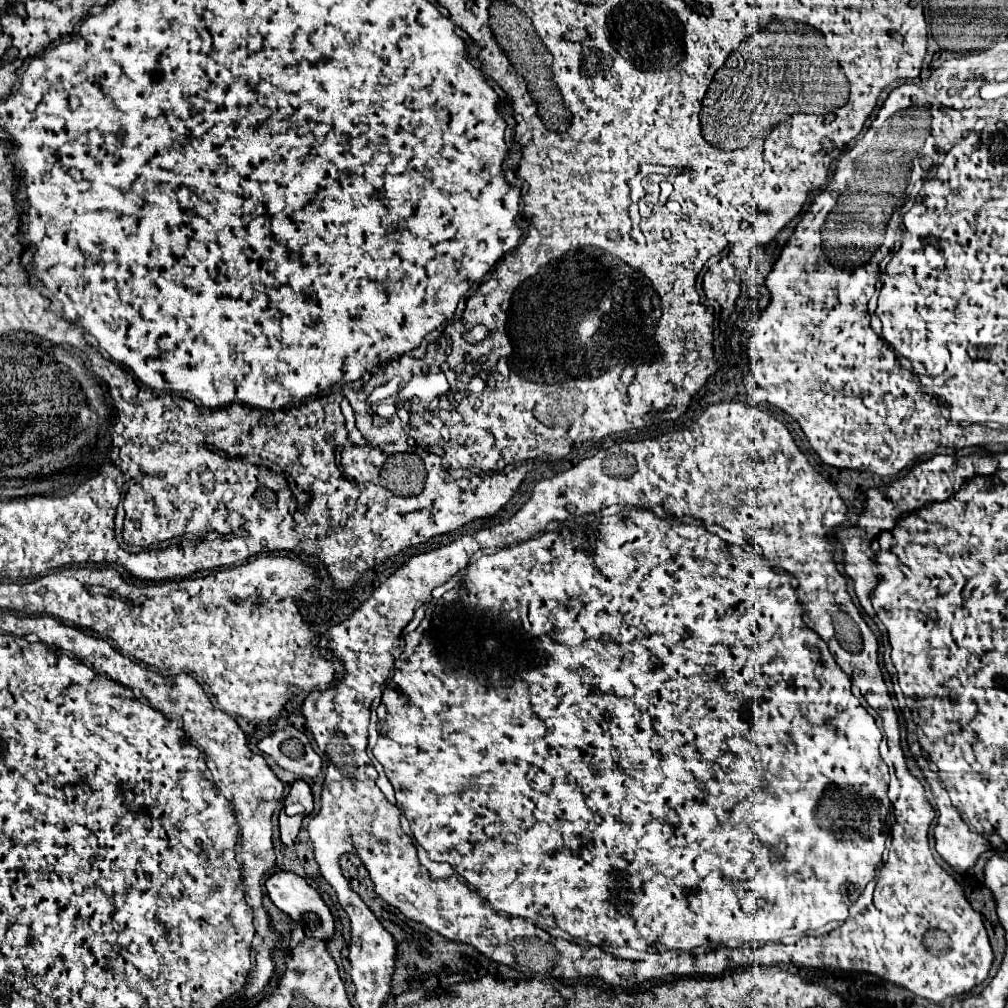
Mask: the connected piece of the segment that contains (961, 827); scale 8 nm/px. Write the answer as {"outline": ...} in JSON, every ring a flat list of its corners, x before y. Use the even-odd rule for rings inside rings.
{"outline":[[953,807,953,811,943,811,943,815,937,817,933,835,935,835,935,843,937,843,937,853,955,871,971,869,975,865,977,857,989,845,981,833,969,829,969,825,963,821,957,807]]}

